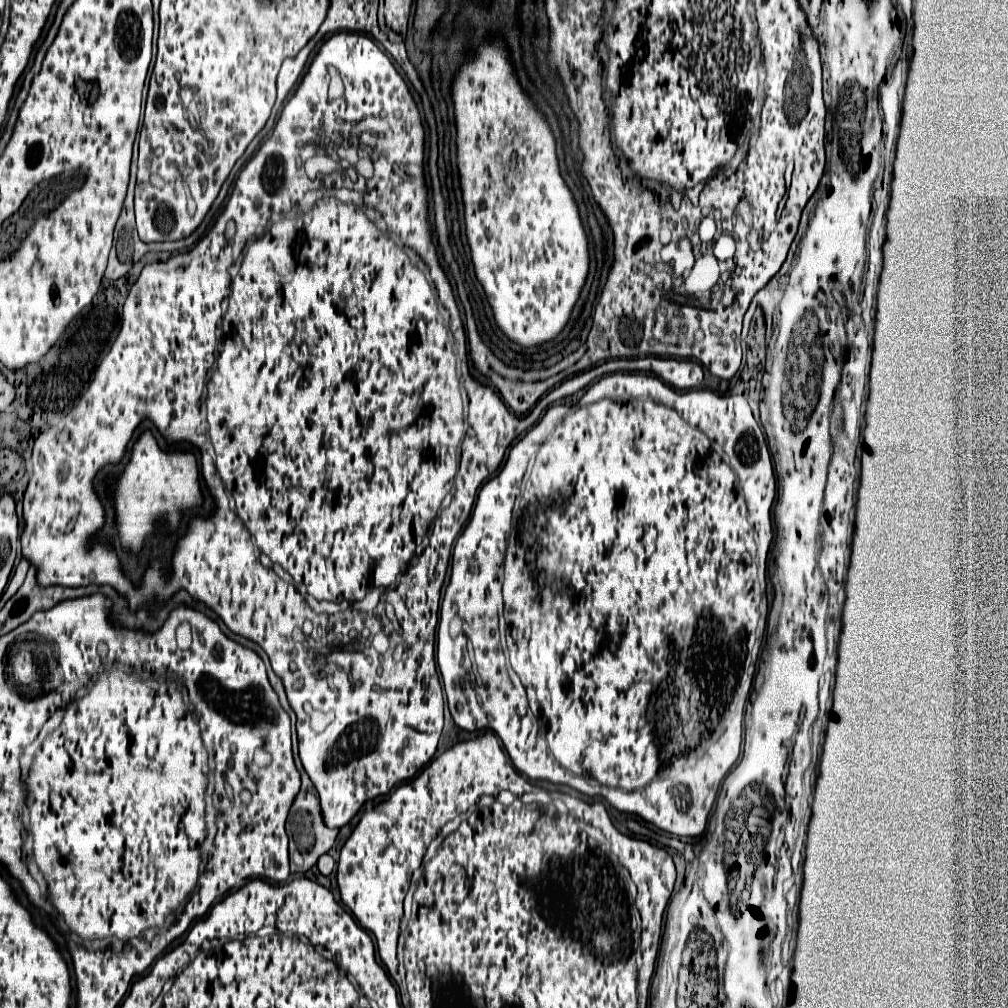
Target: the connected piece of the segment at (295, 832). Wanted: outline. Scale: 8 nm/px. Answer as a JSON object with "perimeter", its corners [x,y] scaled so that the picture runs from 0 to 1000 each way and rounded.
{"perimeter":[[[295,758],[297,764],[299,764],[299,772],[301,772],[301,780],[299,780],[299,786],[297,790],[293,792],[291,796],[291,802],[287,806],[287,813],[285,813],[285,827],[287,827],[287,833],[289,833],[289,845],[297,845],[299,849],[299,855],[293,857],[289,855],[289,861],[291,861],[291,867],[293,865],[305,865],[307,861],[311,861],[316,853],[316,849],[320,849],[322,845],[328,843],[328,839],[332,837],[332,831],[336,827],[336,823],[328,823],[322,819],[320,815],[320,810],[318,810],[318,804],[316,804],[316,788],[311,780],[311,776],[307,774],[307,770],[303,768],[303,764],[299,762],[299,758]]]}

